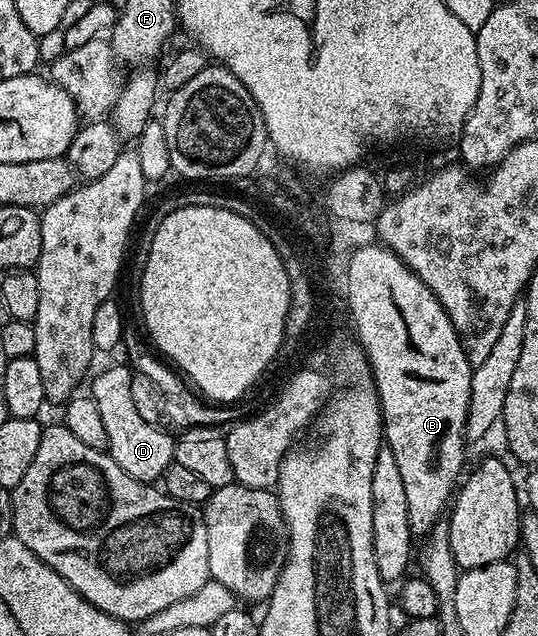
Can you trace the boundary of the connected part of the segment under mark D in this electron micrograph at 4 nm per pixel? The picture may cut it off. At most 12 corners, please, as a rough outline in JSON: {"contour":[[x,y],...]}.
{"contour":[[109,367],[91,397],[107,453],[140,483],[174,462],[174,436],[141,416],[133,375]]}

